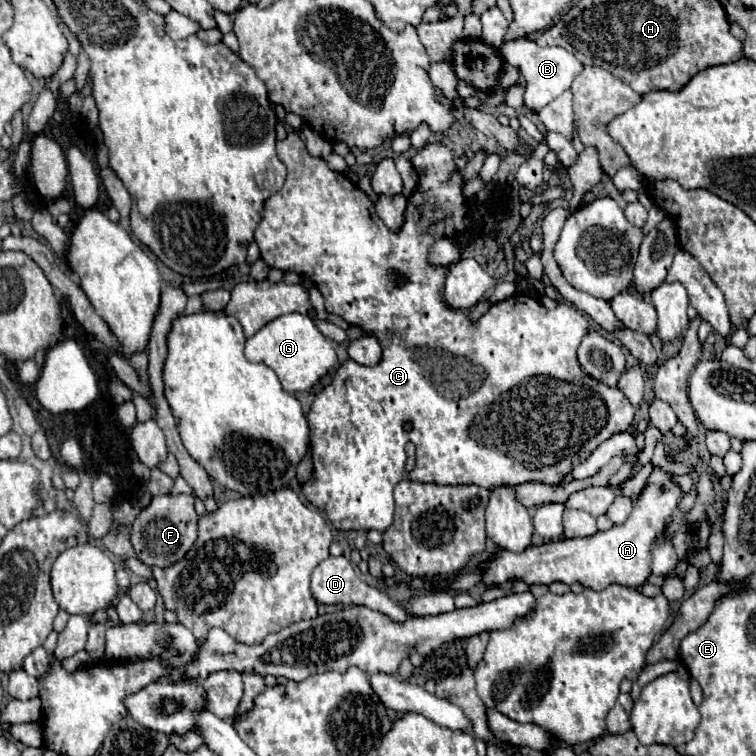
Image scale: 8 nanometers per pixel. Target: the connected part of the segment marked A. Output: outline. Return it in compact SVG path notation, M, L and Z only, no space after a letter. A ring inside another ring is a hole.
M654 467L650 473L642 493L634 501L634 509L628 519L620 525L614 525L608 531L598 531L592 537L582 539L558 539L548 541L536 547L528 547L524 553L498 551L496 557L482 561L478 567L482 569L482 583L502 585L506 581L524 581L528 585L550 585L552 581L562 581L566 585L582 583L594 591L600 591L612 583L624 587L640 587L650 575L652 563L652 547L654 543L666 535L668 521L682 499L682 487L674 481L674 473Z

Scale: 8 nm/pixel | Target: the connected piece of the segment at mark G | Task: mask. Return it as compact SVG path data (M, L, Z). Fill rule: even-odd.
M288 313L282 315L270 323L266 323L254 337L246 339L246 359L248 361L260 361L274 369L278 375L282 387L288 393L308 391L312 389L320 377L328 373L328 369L338 361L332 341L326 339L312 319L302 313Z

